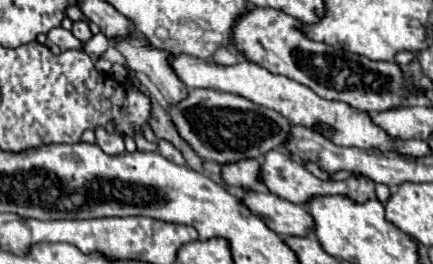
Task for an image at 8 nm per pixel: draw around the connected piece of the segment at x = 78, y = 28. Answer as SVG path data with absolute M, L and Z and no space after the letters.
M78 20L78 22L72 22L72 34L82 40L82 42L88 42L92 38L92 32L88 28L88 22L86 20Z

